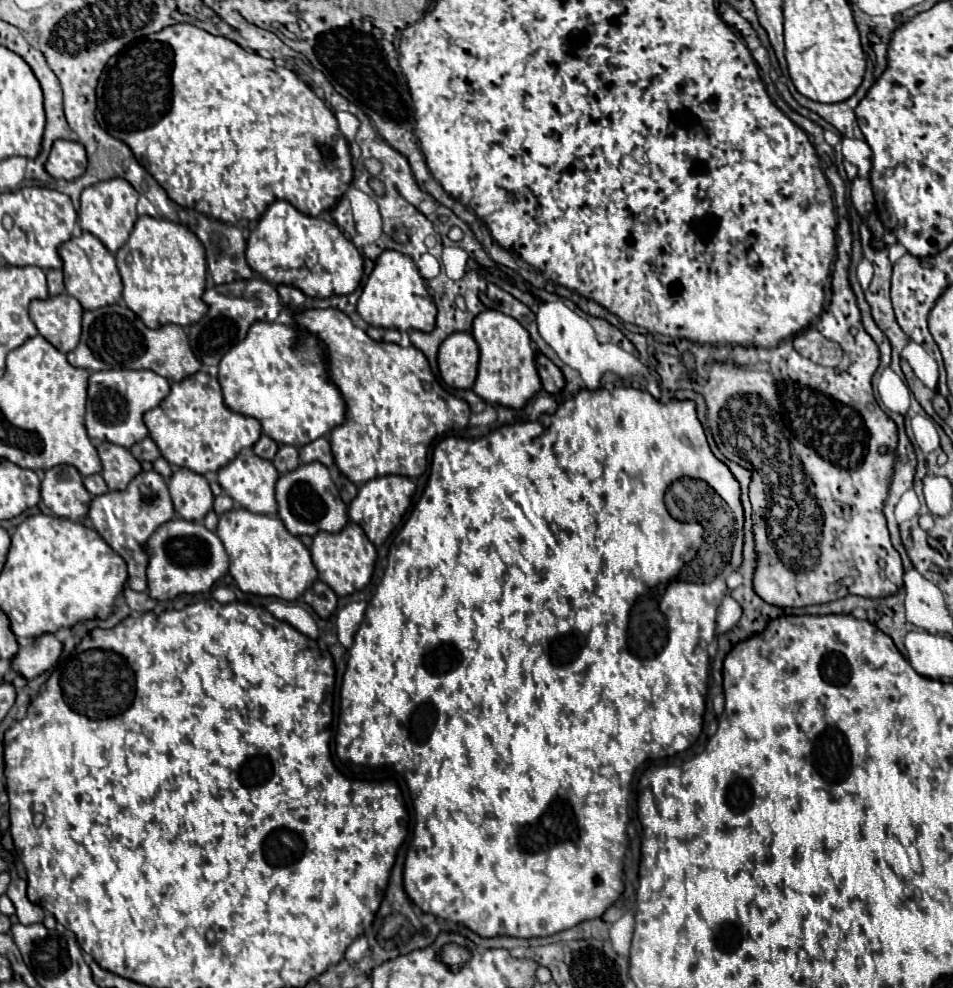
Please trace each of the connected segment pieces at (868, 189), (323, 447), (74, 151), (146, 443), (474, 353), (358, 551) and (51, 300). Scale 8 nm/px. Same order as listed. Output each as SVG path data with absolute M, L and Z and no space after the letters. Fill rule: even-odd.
M862 177L852 179L850 197L852 197L852 203L854 203L854 207L860 215L866 215L866 213L872 211L874 195L872 195L872 185L870 185L868 179L862 179Z
M318 437L316 441L300 447L300 461L302 463L312 463L312 461L320 461L326 467L334 465L334 457L330 453L330 443L326 437Z
M60 139L52 145L52 153L46 161L46 171L54 179L78 179L86 171L86 149L78 141Z
M146 437L144 441L138 441L136 445L130 447L130 453L138 459L138 461L156 461L160 457L160 449L156 447L156 443Z
M452 333L438 351L438 369L448 387L470 389L478 373L478 345L470 333Z
M348 521L348 525L340 533L316 533L310 553L318 569L318 577L328 583L336 595L350 595L354 591L360 591L371 580L376 562L376 548L354 521Z
M66 295L34 299L30 303L30 319L38 333L50 341L58 351L70 353L80 339L82 331L82 305Z

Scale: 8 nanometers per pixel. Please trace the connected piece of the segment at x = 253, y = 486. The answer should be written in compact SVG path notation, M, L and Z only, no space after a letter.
M242 451L238 457L234 457L228 465L218 469L218 483L224 489L228 497L232 497L240 507L252 511L252 513L264 513L274 515L278 505L274 497L274 485L278 481L278 471L272 465L272 461L260 459L250 451Z

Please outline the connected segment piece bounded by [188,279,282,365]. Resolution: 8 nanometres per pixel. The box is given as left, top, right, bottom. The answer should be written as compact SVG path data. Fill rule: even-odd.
M262 279L234 281L232 285L212 287L204 293L202 301L208 305L208 313L200 321L192 323L188 331L192 353L198 357L202 365L218 365L220 357L224 357L224 353L232 345L240 343L246 337L248 327L252 323L274 321L282 311L282 301L280 295L276 293L276 285ZM228 295L238 295L238 297L228 297Z

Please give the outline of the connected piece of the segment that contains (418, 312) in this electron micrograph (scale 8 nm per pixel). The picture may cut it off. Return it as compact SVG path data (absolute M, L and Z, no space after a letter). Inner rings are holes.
M392 249L382 251L382 255L376 259L376 265L368 275L368 281L358 299L356 311L368 325L384 329L432 331L436 323L436 305L416 263L408 255Z

